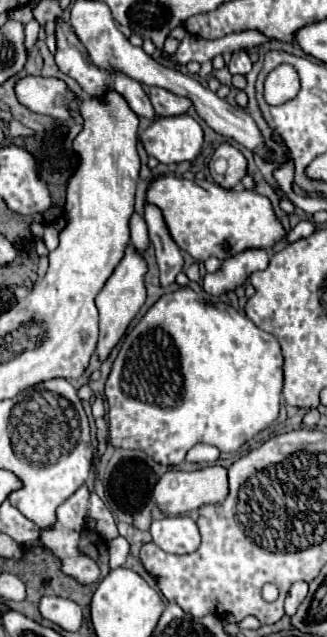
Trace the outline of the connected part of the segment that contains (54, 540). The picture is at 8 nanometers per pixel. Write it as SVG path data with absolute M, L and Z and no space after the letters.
M82 485L66 503L62 503L56 511L56 523L52 527L44 527L40 529L40 545L50 551L62 565L62 573L68 575L68 577L74 577L78 583L82 585L92 585L100 579L100 569L98 569L98 563L84 555L80 549L78 549L78 543L80 543L80 533L84 529L84 521L86 521L86 515L88 515L88 501L90 497L90 491L86 485Z

